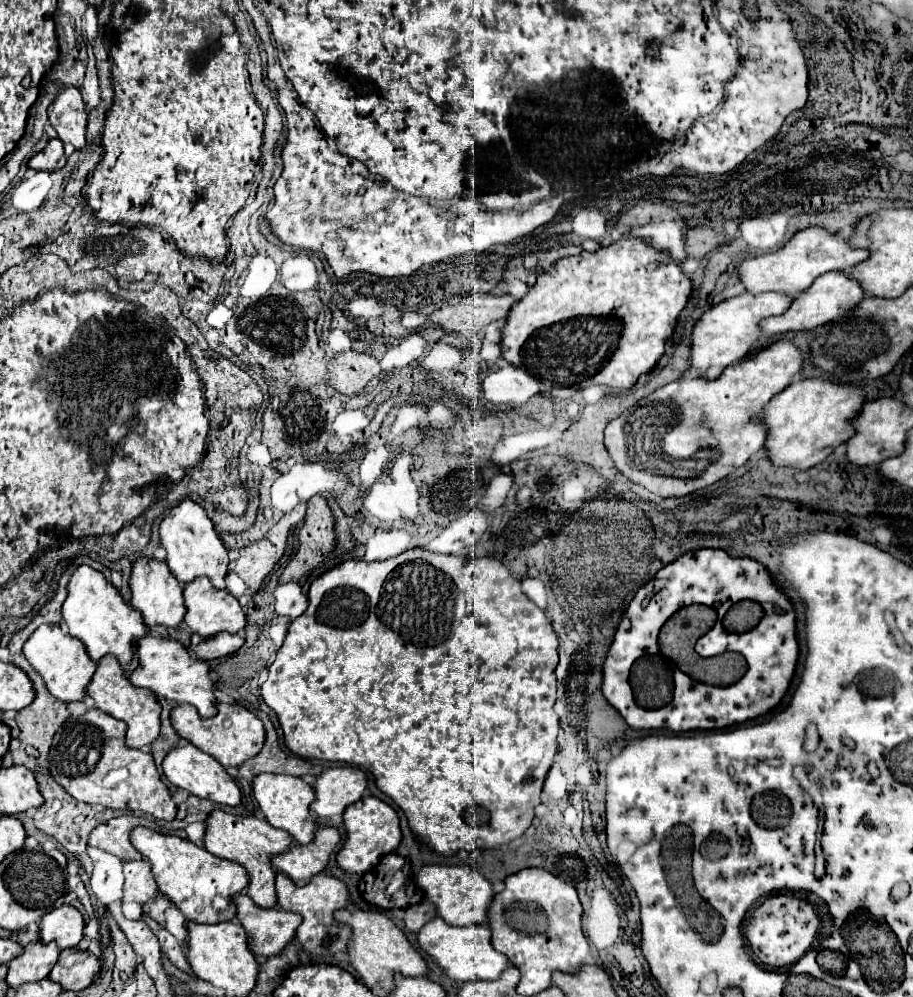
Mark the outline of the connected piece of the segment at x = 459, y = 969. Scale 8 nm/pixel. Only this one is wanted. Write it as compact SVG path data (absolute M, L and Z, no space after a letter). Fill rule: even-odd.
M430 919L418 933L416 943L436 961L436 965L454 981L476 981L476 979L496 979L500 971L510 967L508 959L498 953L490 943L488 925L470 925L470 927L452 927L444 919Z

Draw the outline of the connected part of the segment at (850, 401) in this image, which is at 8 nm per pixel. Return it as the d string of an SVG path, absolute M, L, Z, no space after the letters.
M804 379L788 385L768 401L758 419L766 427L764 449L770 463L792 469L810 469L822 463L840 443L854 435L852 419L860 413L862 403L862 389L836 385L826 379Z

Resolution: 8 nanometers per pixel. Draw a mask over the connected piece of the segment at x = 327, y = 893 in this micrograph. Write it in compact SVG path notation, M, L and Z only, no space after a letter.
M276 873L276 895L278 895L278 903L286 905L284 909L296 911L302 915L302 923L296 929L296 937L298 937L300 945L304 947L304 951L308 951L314 957L332 957L336 953L346 951L346 943L348 943L352 931L348 931L348 927L344 927L344 925L336 923L336 919L332 919L332 911L348 905L348 889L346 889L344 881L340 881L332 875L326 875L326 873L318 873L306 885L298 887L288 875Z

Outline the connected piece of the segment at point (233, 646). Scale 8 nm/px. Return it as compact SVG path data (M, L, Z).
M218 633L218 635L208 637L208 639L204 639L200 635L192 635L190 649L196 653L196 657L200 657L204 661L210 661L210 659L232 655L242 645L244 645L244 637L232 635L232 633Z

